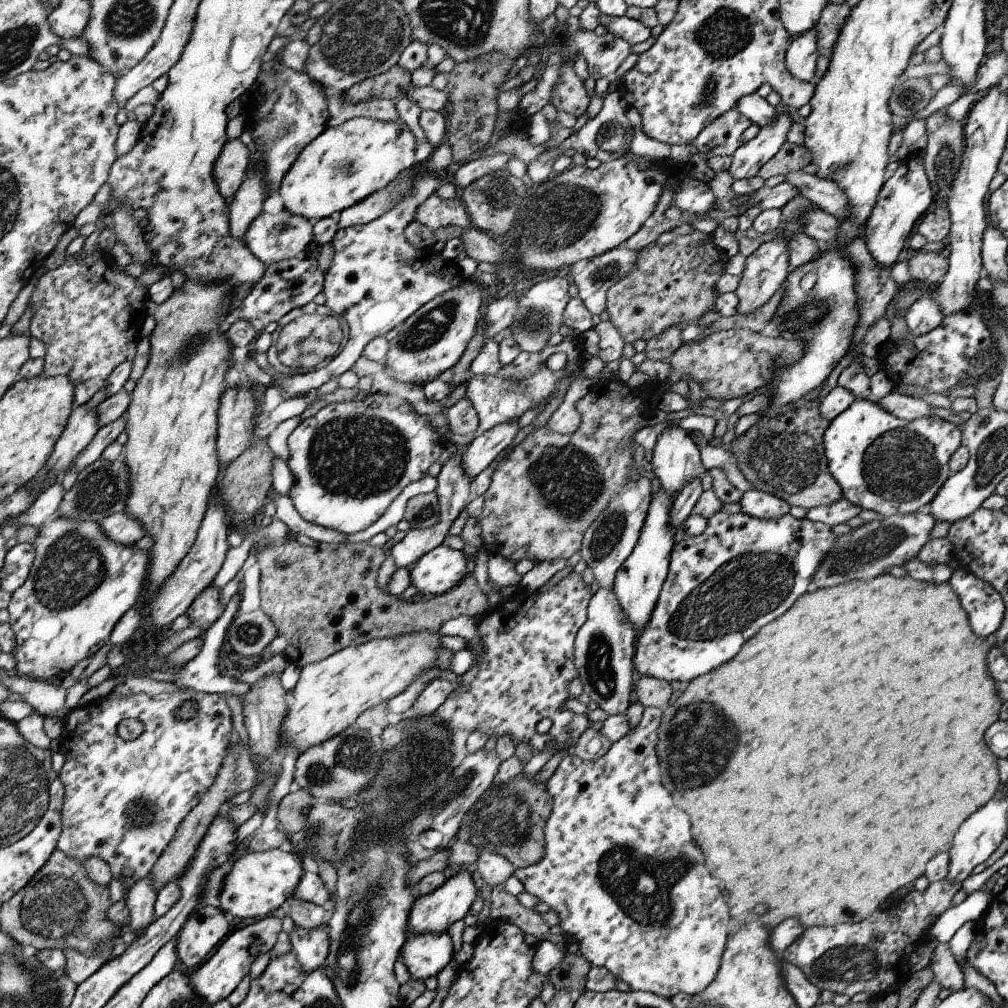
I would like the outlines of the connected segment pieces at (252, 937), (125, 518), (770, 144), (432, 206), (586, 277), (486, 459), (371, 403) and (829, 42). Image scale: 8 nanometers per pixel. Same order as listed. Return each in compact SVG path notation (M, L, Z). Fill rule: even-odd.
M265 916L252 925L236 930L220 944L214 955L204 964L201 964L200 968L197 968L196 972L190 976L190 986L198 996L210 1004L216 1004L219 1000L226 1000L237 987L237 984L240 984L244 974L249 972L250 966L257 956L268 952L276 944L280 931L281 919L275 916Z
M126 512L107 516L98 524L103 529L104 536L116 544L133 545L145 536L142 523Z
M777 112L777 118L768 126L761 128L758 135L747 143L740 145L735 151L731 152L733 159L730 168L727 170L734 181L748 180L758 175L758 171L770 160L787 141L787 134L794 122L792 112Z
M436 194L430 195L421 206L416 207L413 220L422 226L428 226L432 231L450 224L460 228L472 227L469 214L460 196L443 199Z
M618 245L612 250L598 255L574 276L579 297L592 314L602 314L607 305L607 292L622 280L638 260L640 250Z
M509 420L475 436L461 458L465 473L474 480L510 445L519 430L518 420Z
M384 393L368 394L363 400L352 400L350 402L343 401L341 403L331 403L322 407L317 415L302 421L293 431L289 433L287 445L289 450L289 459L287 465L293 474L293 483L289 490L289 497L292 499L294 508L300 516L311 522L312 524L334 529L335 531L351 535L359 533L374 524L387 510L394 499L402 492L410 483L424 479L428 468L433 462L438 460L440 452L446 441L433 429L425 416L419 415L405 399L397 395L387 395Z
M846 3L827 4L822 10L815 26L817 30L817 51L820 55L831 57L834 43L851 8Z

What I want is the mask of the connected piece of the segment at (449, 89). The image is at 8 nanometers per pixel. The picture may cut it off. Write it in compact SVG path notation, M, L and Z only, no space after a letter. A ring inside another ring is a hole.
M492 52L474 61L457 63L447 74L448 84L444 91L448 93L453 114L446 140L450 143L454 163L462 165L477 158L483 148L494 140L498 120L498 86L508 80L506 74L513 64L514 61L506 61L501 53Z

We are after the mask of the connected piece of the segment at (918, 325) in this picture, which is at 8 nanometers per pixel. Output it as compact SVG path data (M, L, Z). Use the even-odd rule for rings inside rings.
M931 291L924 294L907 310L905 320L909 332L914 337L925 335L934 330L943 319L942 311L931 298Z

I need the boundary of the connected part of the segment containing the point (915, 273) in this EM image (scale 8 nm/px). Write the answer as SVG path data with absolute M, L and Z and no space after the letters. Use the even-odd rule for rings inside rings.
M918 251L916 256L909 260L909 272L912 280L924 284L939 284L948 267L946 256L943 256L939 251Z

